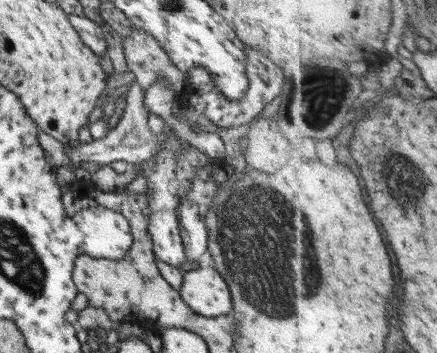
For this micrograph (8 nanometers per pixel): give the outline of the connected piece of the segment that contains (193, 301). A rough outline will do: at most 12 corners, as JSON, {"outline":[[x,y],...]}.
{"outline":[[212,265],[184,272],[178,293],[202,317],[232,309]]}

